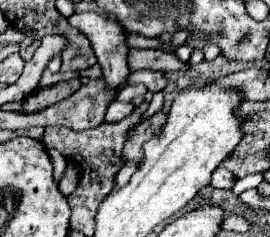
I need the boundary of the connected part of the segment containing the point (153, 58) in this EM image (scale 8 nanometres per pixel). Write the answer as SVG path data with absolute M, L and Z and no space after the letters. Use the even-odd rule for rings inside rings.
M130 50L128 52L128 64L130 70L162 70L162 72L174 72L180 70L184 64L176 58L174 52L164 50Z

